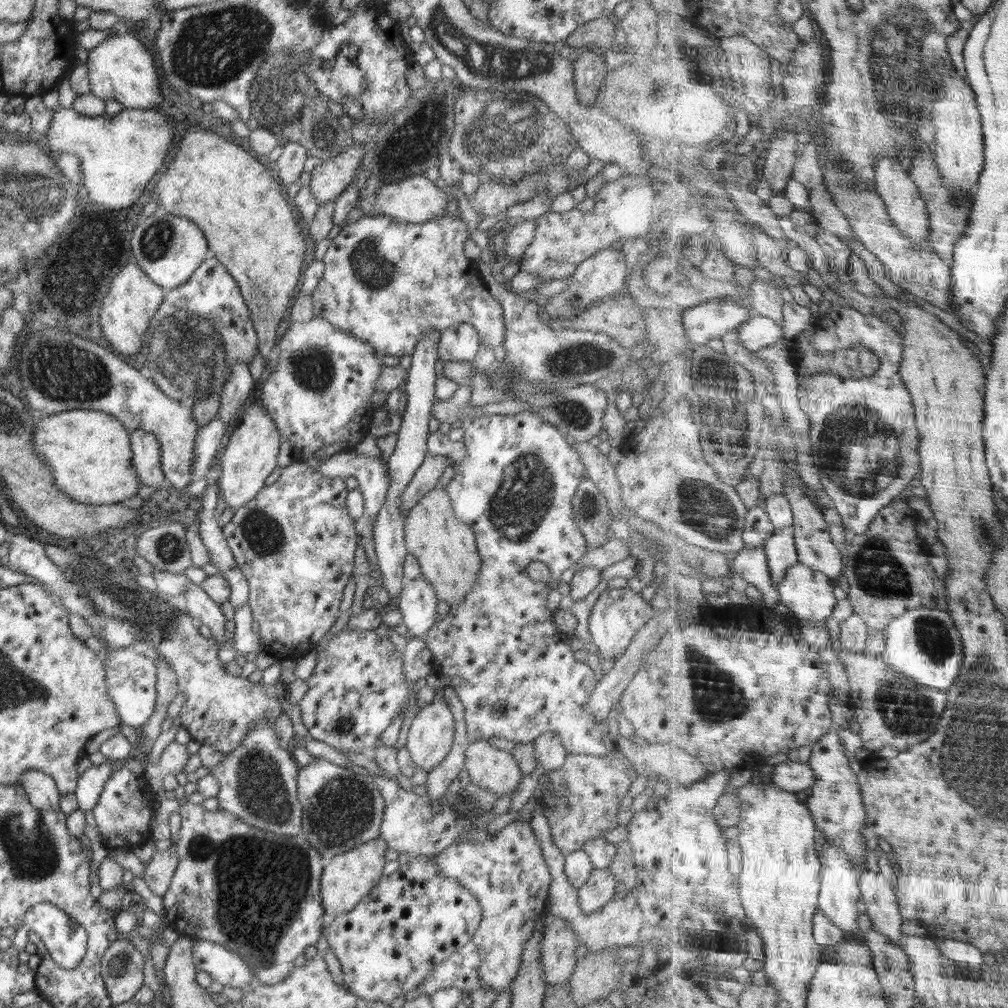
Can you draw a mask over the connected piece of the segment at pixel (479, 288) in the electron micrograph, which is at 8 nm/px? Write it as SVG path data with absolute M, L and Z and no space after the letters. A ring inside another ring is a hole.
M454 210L420 224L371 214L361 216L354 223L346 222L322 258L325 272L311 296L315 317L326 320L340 332L367 342L379 358L411 355L426 330L444 332L458 324L470 324L482 342L497 356L502 356L506 332L504 312L501 304L490 295L474 262L464 255L464 245L470 236L466 228L466 222Z

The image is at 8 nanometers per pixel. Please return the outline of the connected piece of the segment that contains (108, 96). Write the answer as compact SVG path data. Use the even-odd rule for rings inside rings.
M116 33L107 35L94 49L89 51L87 58L90 90L102 100L116 100L129 109L154 109L167 105L160 89L160 81L156 73L153 56L148 53L132 34L118 36Z

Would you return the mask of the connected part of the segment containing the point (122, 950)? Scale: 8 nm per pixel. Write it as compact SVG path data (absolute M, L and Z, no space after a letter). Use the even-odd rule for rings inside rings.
M125 937L111 944L101 958L103 978L112 1007L129 1002L144 985L144 956Z

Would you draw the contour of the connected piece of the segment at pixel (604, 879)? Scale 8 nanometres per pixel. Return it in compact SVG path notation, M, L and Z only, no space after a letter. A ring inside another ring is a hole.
M594 868L590 878L588 878L588 882L577 889L578 904L586 914L601 909L614 896L614 876L606 869Z

